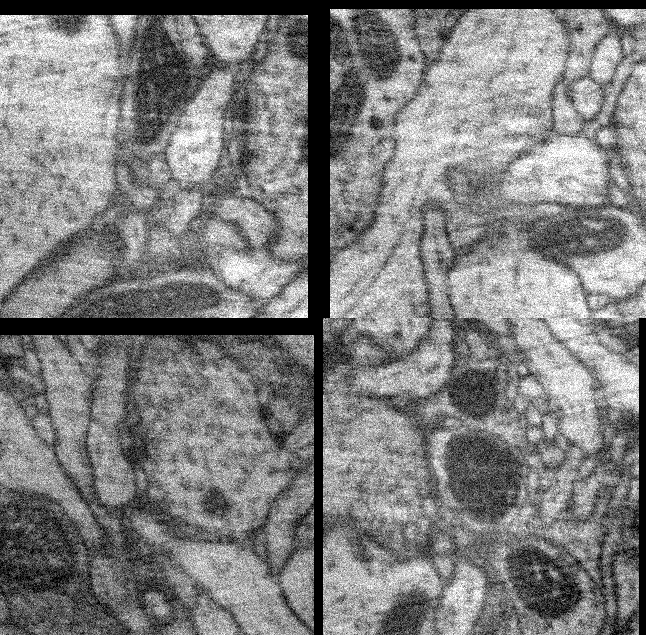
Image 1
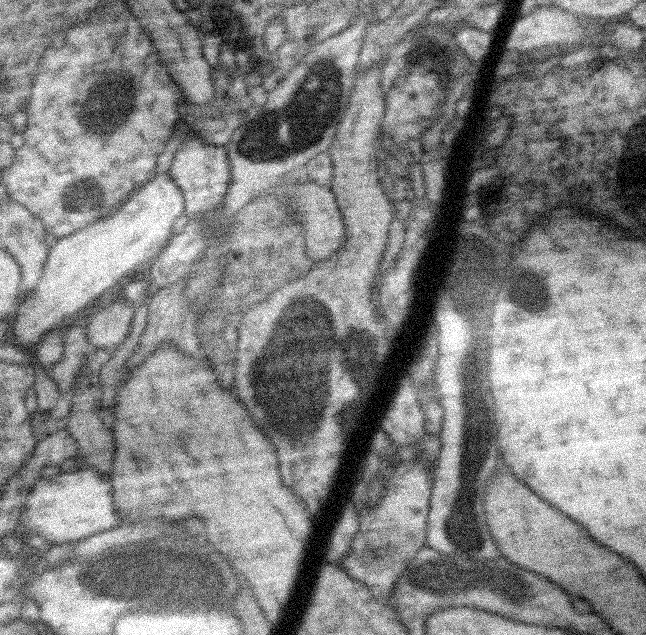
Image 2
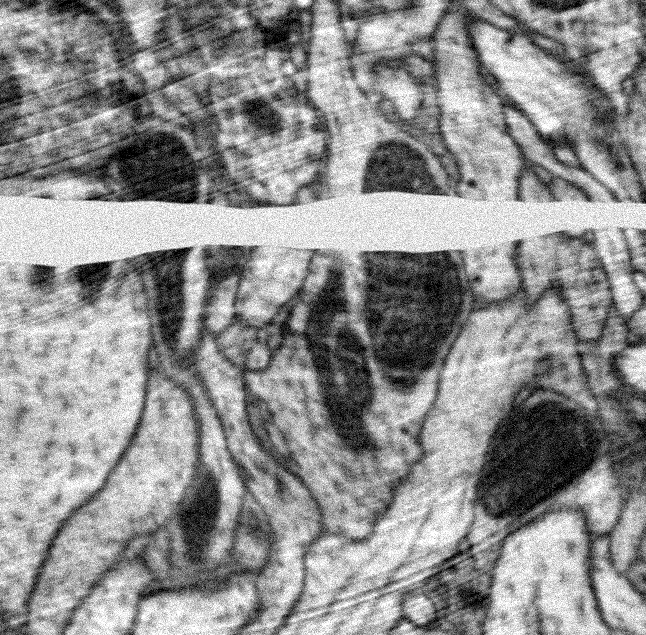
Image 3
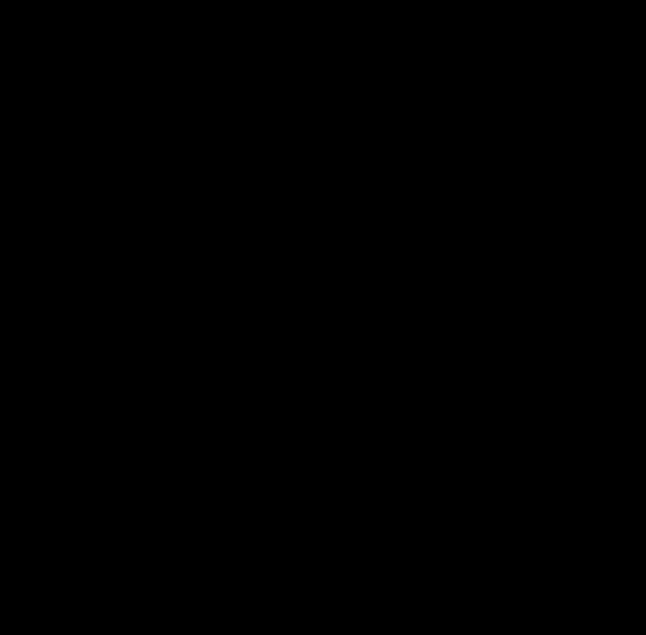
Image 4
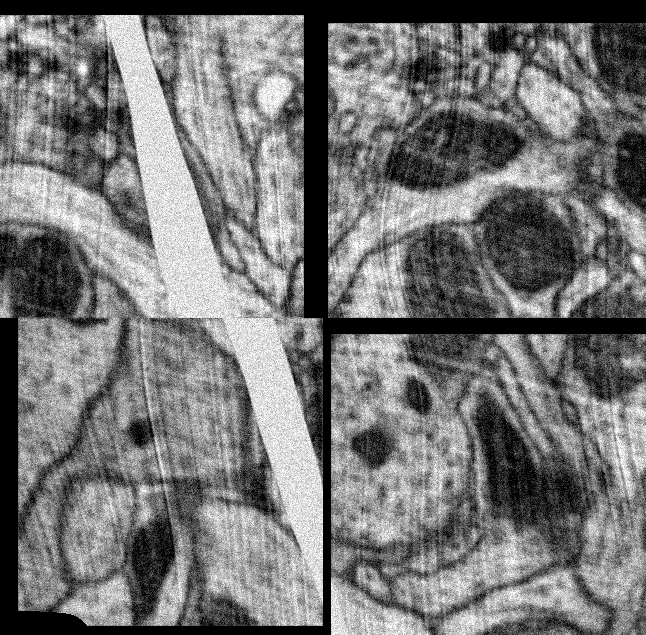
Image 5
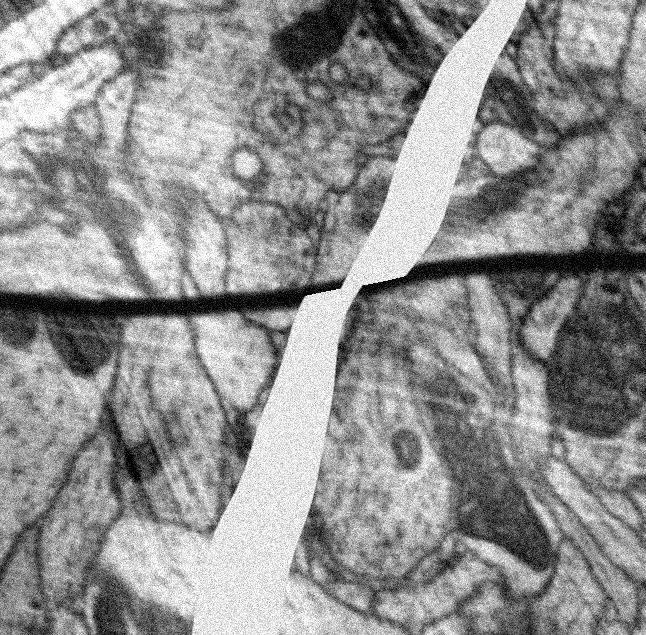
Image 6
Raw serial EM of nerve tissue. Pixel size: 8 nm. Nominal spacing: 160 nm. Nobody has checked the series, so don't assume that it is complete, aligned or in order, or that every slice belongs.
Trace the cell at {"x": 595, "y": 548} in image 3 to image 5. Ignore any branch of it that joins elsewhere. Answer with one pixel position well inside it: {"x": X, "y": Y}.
{"x": 557, "y": 596}

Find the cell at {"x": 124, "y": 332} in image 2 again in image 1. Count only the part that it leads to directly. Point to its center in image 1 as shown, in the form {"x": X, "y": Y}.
{"x": 217, "y": 630}

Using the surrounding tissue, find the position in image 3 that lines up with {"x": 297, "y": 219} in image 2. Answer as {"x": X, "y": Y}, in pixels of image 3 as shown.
{"x": 384, "y": 70}

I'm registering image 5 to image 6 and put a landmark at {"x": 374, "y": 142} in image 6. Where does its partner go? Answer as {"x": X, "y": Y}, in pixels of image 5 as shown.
{"x": 459, "y": 92}

